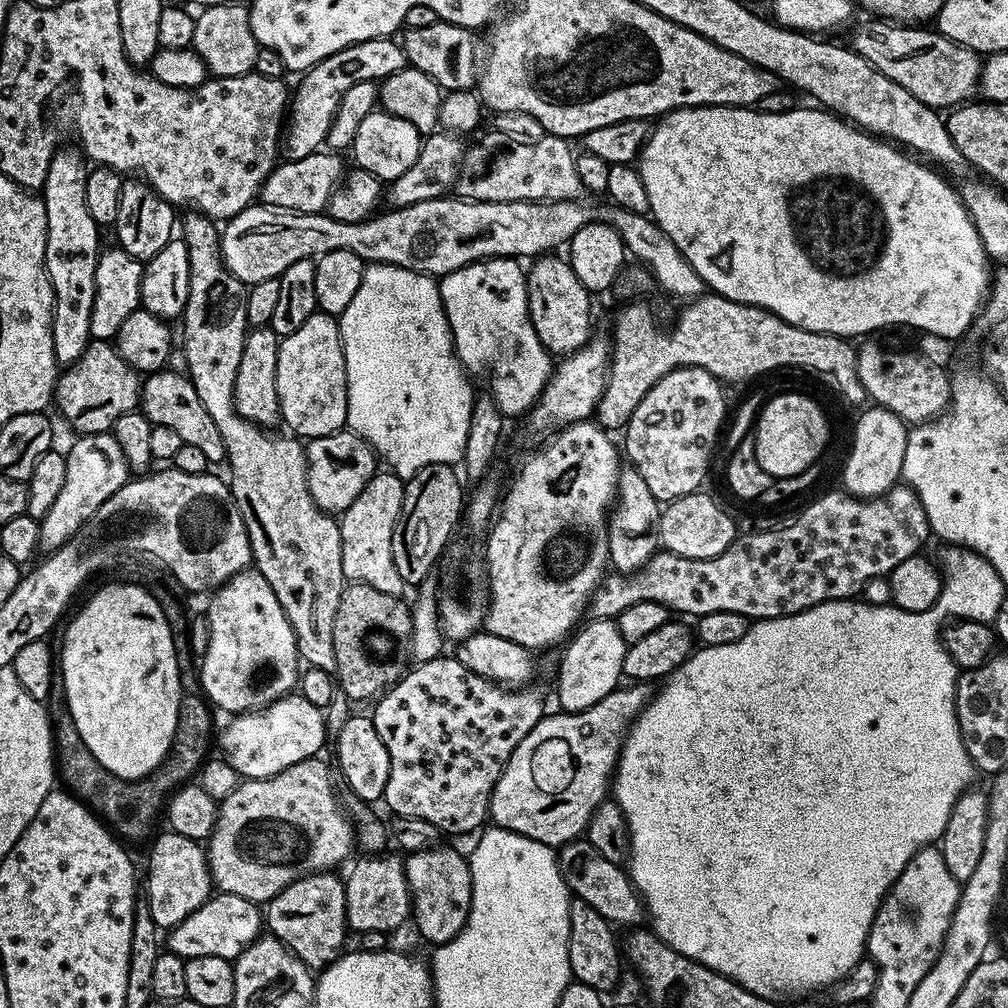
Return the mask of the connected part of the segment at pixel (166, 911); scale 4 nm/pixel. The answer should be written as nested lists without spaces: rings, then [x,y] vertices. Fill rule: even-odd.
[[[164,830],[164,833],[152,844],[152,853],[148,856],[148,892],[146,899],[149,904],[149,912],[153,916],[153,922],[160,930],[171,930],[178,926],[184,918],[190,918],[194,910],[198,910],[213,895],[214,885],[212,875],[208,869],[208,858],[205,849],[199,843],[182,834],[171,830]]]

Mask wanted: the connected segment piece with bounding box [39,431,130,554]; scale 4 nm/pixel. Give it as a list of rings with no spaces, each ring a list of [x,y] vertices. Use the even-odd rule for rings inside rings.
[[[111,431],[77,435],[72,449],[66,452],[66,482],[62,486],[54,506],[46,510],[40,520],[40,549],[44,554],[51,554],[64,545],[67,540],[78,534],[80,527],[96,513],[98,506],[106,502],[123,484],[130,479],[130,469]]]

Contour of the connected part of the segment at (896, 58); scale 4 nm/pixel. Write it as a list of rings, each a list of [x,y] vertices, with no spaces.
[[[868,18],[865,24],[860,24],[852,32],[850,47],[858,53],[874,70],[886,74],[890,82],[898,82],[902,90],[910,90],[918,102],[926,102],[926,106],[937,110],[951,110],[963,105],[969,99],[971,92],[977,91],[980,82],[980,65],[982,63],[981,53],[970,50],[950,38],[946,38],[940,32],[928,28],[912,28],[916,26],[905,26],[900,22],[889,22],[883,18]]]

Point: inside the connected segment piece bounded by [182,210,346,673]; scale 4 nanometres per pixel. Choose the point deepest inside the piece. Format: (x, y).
(297, 546)

